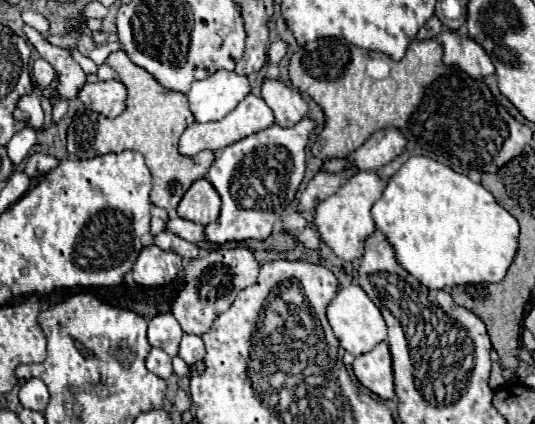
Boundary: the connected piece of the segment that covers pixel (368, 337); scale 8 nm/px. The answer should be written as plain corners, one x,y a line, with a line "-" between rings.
354,283
348,287
342,287
338,291
336,299
328,305
328,321
334,329
334,335
340,341
340,345
354,357
372,351
378,343
386,341
386,337
388,337
388,327
386,327
386,321
384,321
380,309
370,301
370,297
364,293
364,289

